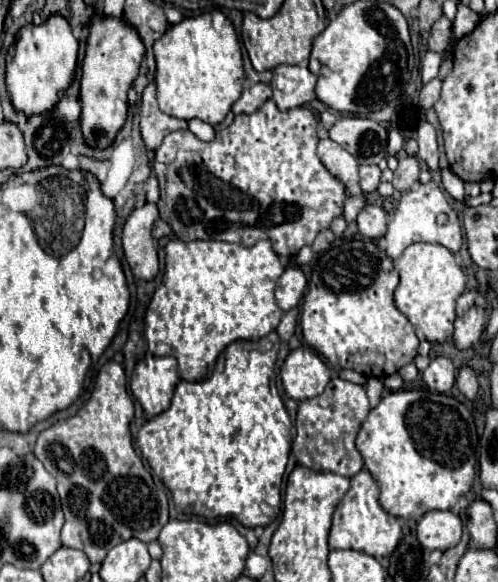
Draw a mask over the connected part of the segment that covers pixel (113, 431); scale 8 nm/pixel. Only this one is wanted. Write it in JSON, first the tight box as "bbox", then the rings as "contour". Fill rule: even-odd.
{"bbox":[35,360,167,562],"contour":[[[111,360],[99,370],[91,398],[81,406],[81,410],[75,416],[59,420],[53,426],[45,428],[35,444],[35,456],[57,480],[57,492],[61,496],[65,512],[65,526],[61,532],[63,546],[85,552],[91,562],[103,562],[107,552],[123,540],[157,540],[161,528],[167,524],[167,494],[153,482],[153,476],[143,466],[141,458],[135,454],[129,432],[131,418],[133,400],[127,394],[125,370],[121,364]]]}

